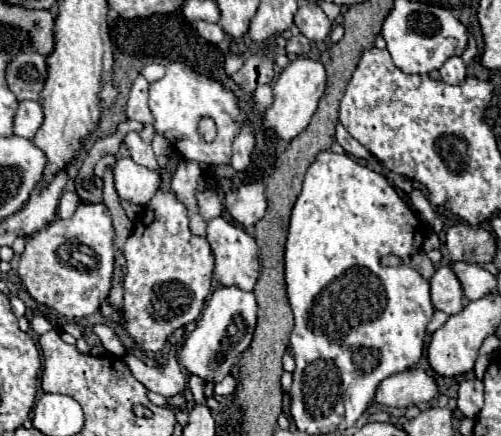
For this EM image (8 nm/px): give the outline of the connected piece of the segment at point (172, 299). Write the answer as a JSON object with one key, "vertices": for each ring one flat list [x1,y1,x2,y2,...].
{"vertices":[[158,190,138,222,134,234,124,244,124,256,128,260,124,308,114,310,104,302,100,310,110,320,120,322,140,348,160,350,176,328,198,320,210,294,214,256,208,240,190,232,186,206,172,192]]}

